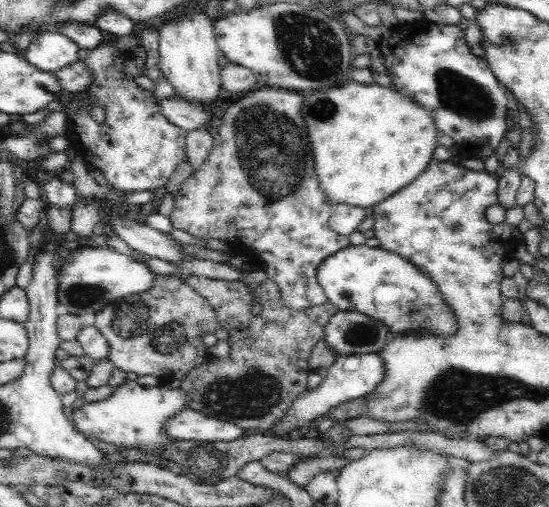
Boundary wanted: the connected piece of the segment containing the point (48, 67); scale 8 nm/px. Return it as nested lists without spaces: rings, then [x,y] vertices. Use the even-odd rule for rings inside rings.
[[[56,30],[40,33],[26,49],[25,60],[40,71],[56,73],[78,59],[79,46]]]

